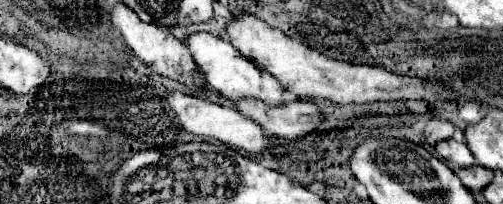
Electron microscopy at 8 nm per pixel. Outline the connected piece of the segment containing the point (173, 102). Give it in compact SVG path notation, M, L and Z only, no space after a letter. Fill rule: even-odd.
M180 91L168 93L168 101L170 101L170 107L174 109L174 113L178 115L182 127L186 131L190 131L190 133L196 133L196 135L202 135L202 137L210 137L210 139L218 139L218 141L222 141L226 145L240 147L240 149L248 151L250 155L262 153L266 147L272 145L272 141L268 139L268 135L262 131L262 127L258 123L254 123L252 119L240 115L232 107L210 103L210 101L204 101L200 97L194 97L194 95L184 95Z

